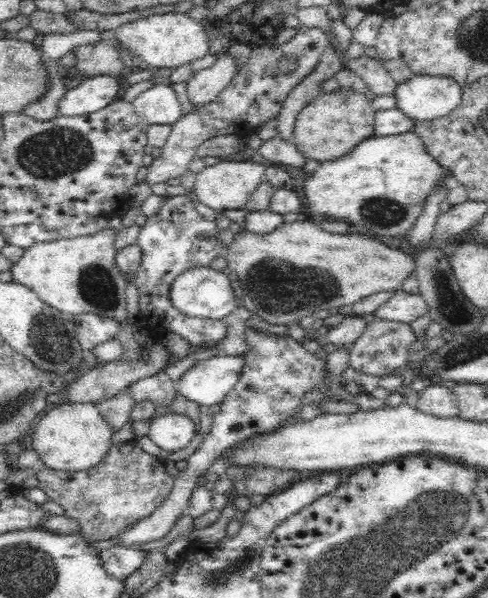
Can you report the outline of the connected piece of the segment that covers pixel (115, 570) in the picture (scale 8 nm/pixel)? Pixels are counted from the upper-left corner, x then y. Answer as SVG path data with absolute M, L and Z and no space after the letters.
M115 546L99 552L101 565L112 577L123 581L129 574L136 573L145 559L144 551L131 547Z

